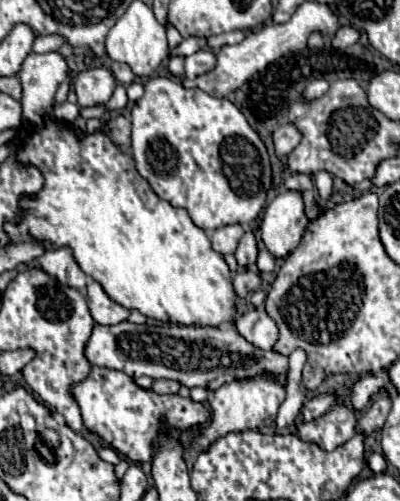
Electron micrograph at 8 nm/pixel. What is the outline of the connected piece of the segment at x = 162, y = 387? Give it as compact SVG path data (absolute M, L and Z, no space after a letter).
M157 379L151 389L153 389L155 393L165 395L165 393L177 393L179 387L181 387L181 383L177 383L177 381L171 381L171 379Z

